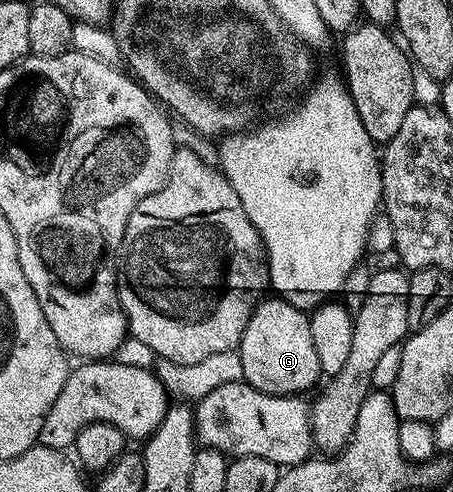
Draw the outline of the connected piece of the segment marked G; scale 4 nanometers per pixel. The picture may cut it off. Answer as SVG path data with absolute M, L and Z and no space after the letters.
M280 295L271 296L265 296L253 304L240 340L238 352L243 380L263 393L298 395L322 377L318 351L314 351L314 339L310 335L310 317L307 312L299 313L288 302L291 300Z

